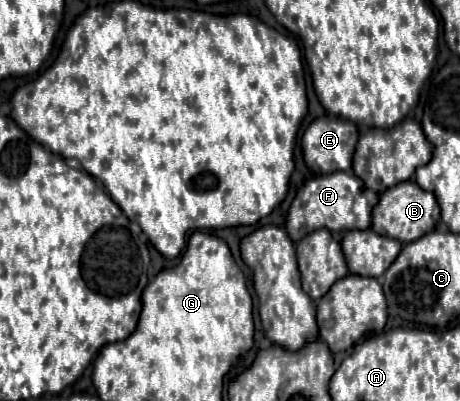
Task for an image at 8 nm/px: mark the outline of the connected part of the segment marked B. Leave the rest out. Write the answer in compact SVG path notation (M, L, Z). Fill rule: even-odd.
M415 180L399 182L385 192L381 192L379 202L375 204L371 212L371 228L377 234L391 236L399 242L411 242L411 238L419 238L419 234L427 234L427 230L433 230L439 222L439 204L435 196L423 188Z

